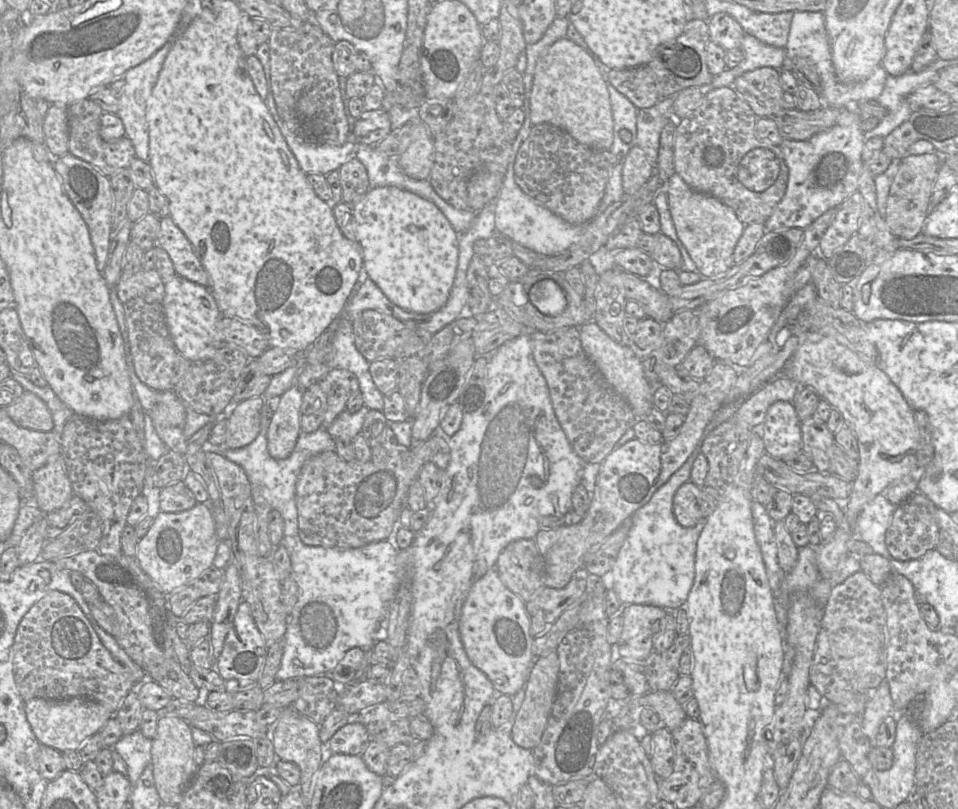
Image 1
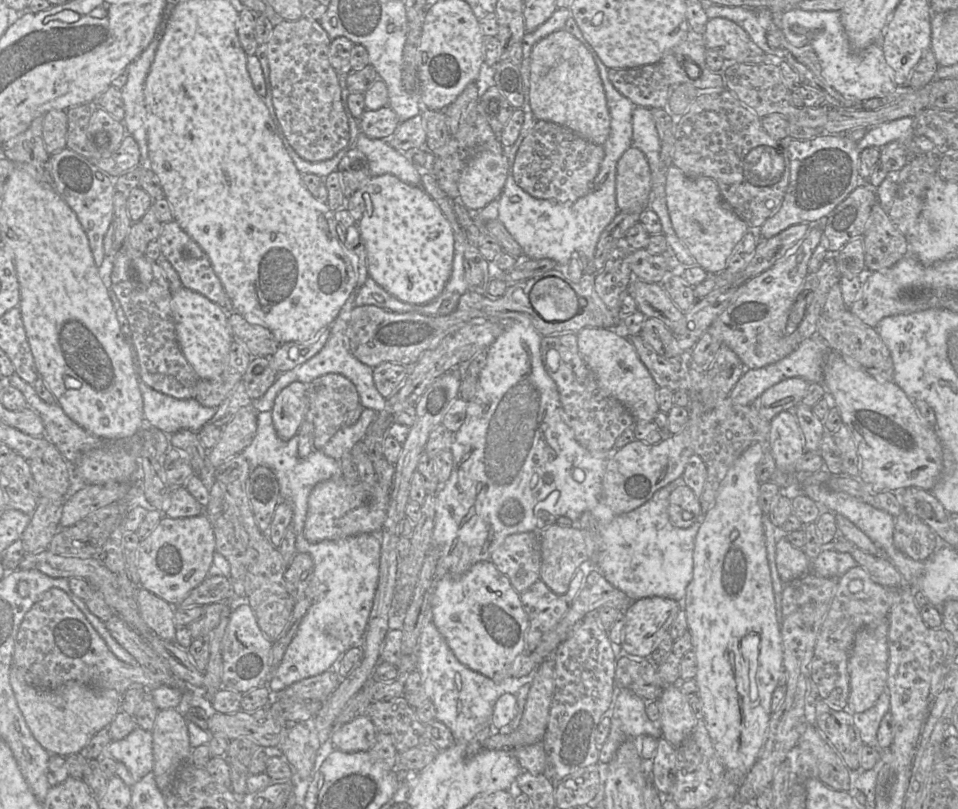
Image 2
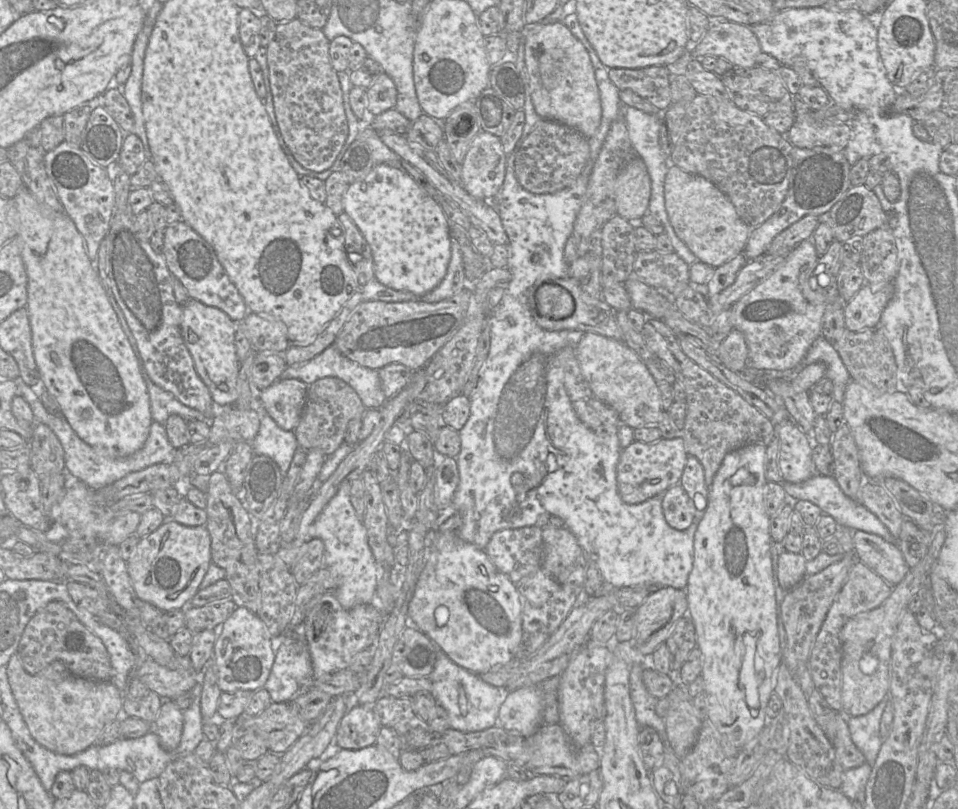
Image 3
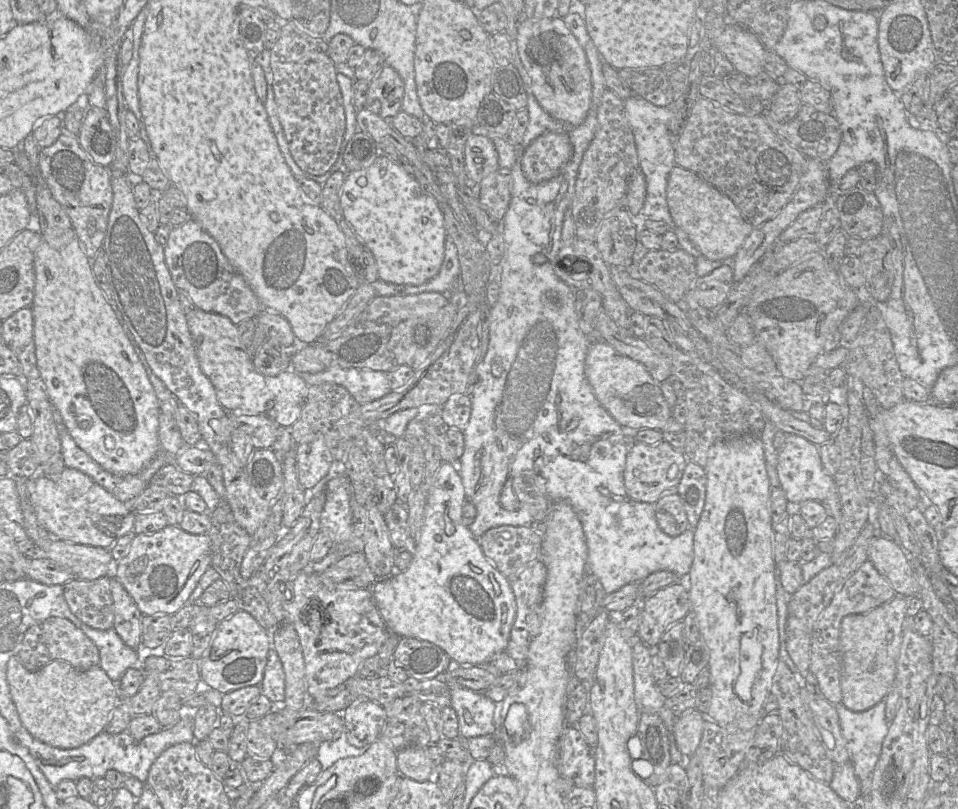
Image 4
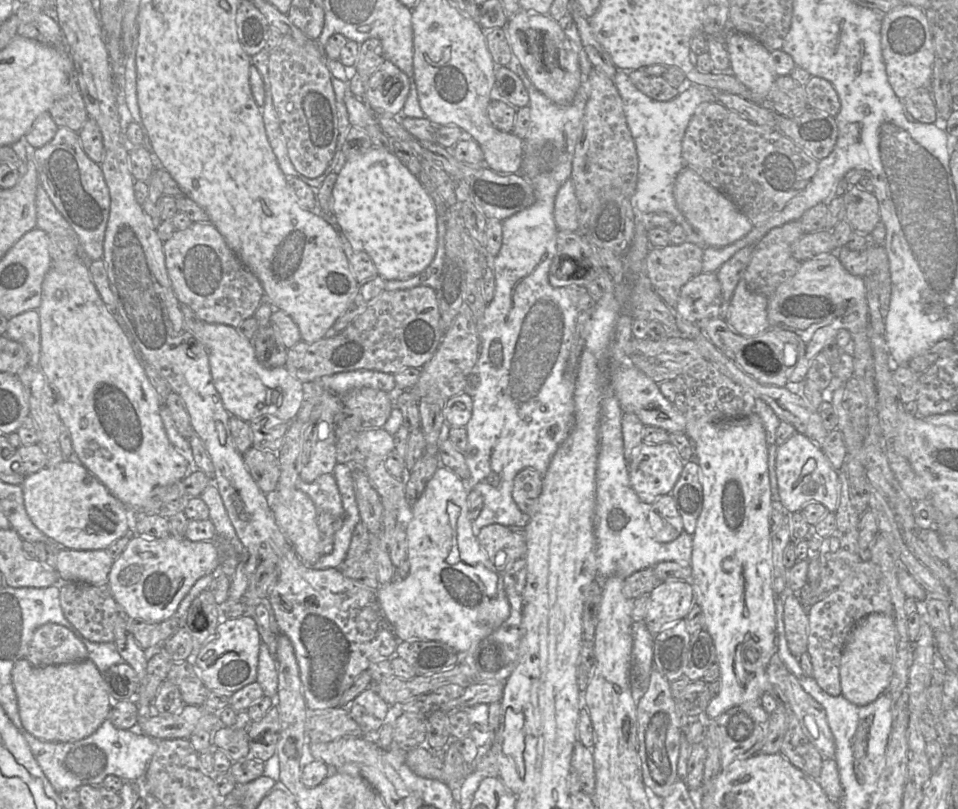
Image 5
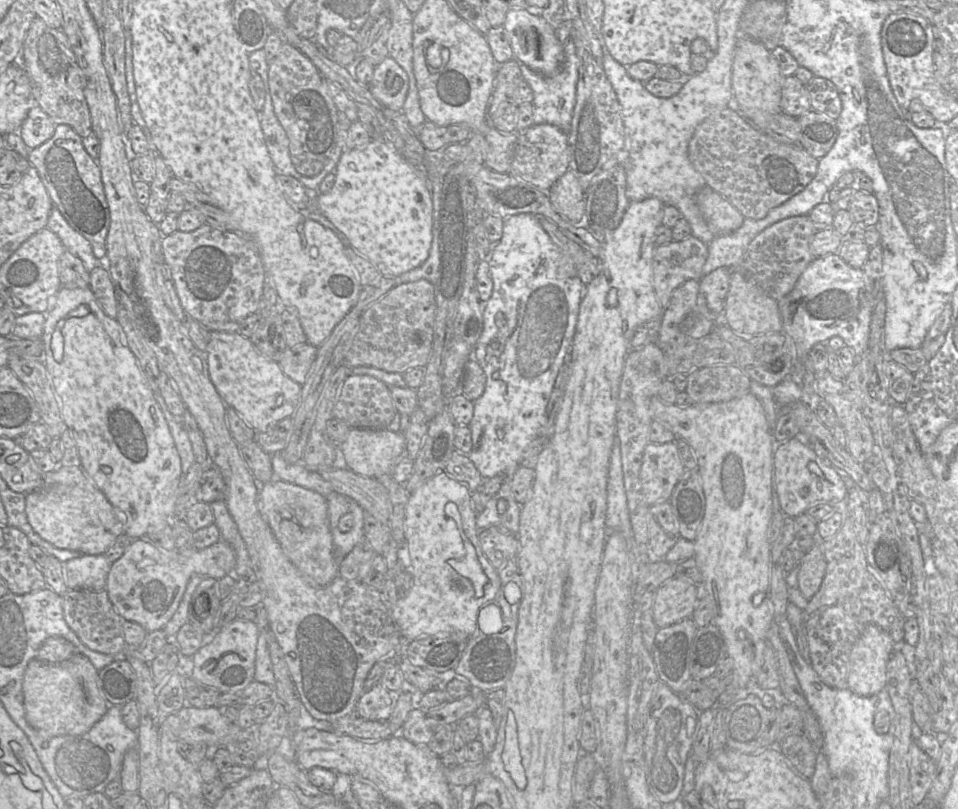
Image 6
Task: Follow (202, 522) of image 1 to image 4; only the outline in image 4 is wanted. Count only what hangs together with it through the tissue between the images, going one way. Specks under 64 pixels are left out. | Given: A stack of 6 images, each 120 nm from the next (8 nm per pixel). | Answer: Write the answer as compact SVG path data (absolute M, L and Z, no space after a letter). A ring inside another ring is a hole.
M167 525L152 534L135 535L127 554L115 563L115 578L143 615L173 615L187 604L197 583L210 566L208 535L191 534L180 526Z

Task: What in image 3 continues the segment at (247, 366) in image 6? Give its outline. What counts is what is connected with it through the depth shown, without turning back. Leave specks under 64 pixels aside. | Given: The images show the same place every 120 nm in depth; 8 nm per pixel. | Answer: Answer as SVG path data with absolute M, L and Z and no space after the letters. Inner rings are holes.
M189 299L182 306L181 334L194 368L207 386L212 401L218 405L232 405L237 399L237 376L240 362L234 343L236 322L222 310ZM278 379L259 391L258 398L280 428L293 431L305 405L307 387L299 379Z

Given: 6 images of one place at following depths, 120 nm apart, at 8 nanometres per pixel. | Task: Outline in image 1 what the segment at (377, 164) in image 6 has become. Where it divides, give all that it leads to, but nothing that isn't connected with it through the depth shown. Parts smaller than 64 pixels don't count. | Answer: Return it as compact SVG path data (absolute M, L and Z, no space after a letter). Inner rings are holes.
M395 186L370 188L352 210L363 266L385 296L410 312L428 314L442 308L456 275L459 234L441 210L431 201Z

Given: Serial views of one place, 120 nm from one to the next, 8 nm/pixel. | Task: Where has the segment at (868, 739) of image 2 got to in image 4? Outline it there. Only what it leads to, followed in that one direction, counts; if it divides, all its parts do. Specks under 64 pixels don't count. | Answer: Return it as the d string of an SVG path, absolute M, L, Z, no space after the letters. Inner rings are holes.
M885 700L880 701L878 704L872 708L863 711L863 712L853 712L847 709L842 703L836 704L835 709L839 716L839 722L841 727L841 733L846 741L847 750L850 756L850 762L854 767L855 774L861 784L861 793L862 793L862 784L865 780L871 778L873 771L876 767L878 759L880 757L883 741L889 730L889 723L885 718Z

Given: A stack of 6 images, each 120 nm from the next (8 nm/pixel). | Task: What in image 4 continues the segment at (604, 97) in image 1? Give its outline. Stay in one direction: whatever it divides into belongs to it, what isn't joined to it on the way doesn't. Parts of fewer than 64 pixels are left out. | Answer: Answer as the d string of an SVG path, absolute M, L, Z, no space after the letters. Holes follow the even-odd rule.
M563 18L521 19L515 39L521 62L531 79L532 92L553 118L578 126L586 118L592 99L591 71L584 49Z

